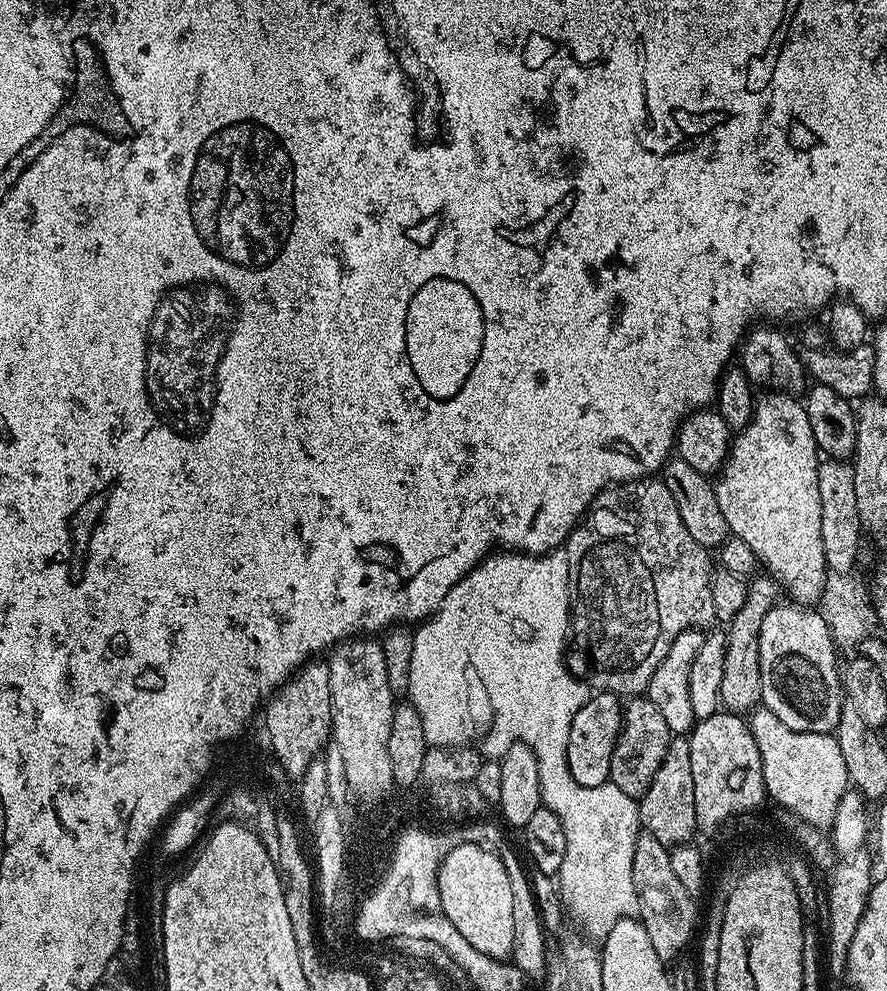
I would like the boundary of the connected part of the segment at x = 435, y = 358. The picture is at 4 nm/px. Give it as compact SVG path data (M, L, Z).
M434 278L434 282L426 282L426 286L422 286L422 290L418 290L418 294L414 294L414 298L410 298L410 310L406 310L406 354L410 366L414 370L414 378L418 378L418 382L422 382L422 390L426 390L426 394L430 394L436 400L448 400L454 394L458 394L462 390L462 386L466 382L466 378L470 378L470 370L474 370L473 361L482 350L482 310L478 306L478 298L470 297L460 283L451 284L446 282L446 278Z

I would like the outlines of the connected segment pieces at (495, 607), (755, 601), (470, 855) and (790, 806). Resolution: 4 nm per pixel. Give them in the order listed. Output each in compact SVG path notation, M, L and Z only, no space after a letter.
M500 550L489 554L471 568L459 582L446 594L433 616L429 616L412 632L412 653L410 654L410 682L406 693L407 699L418 710L422 718L422 734L426 734L426 742L434 748L459 748L475 746L481 757L499 758L505 756L512 744L525 744L534 754L538 764L538 782L540 783L540 802L558 816L562 830L565 832L565 858L558 873L558 895L560 903L570 913L573 912L584 923L583 931L593 941L603 941L612 927L620 920L632 918L640 911L640 903L634 890L632 867L634 866L634 846L640 835L640 810L637 801L631 796L622 794L618 786L610 782L602 786L578 786L570 774L566 762L566 742L570 742L570 722L574 722L574 714L589 698L590 689L583 680L568 671L566 663L566 641L570 636L570 609L568 607L568 554L564 550L553 550L538 556L529 556L515 550Z
M757 575L748 584L746 602L742 602L742 610L738 610L738 614L734 614L734 618L727 621L728 637L725 635L722 640L722 682L718 697L725 712L748 714L761 703L762 666L758 654L758 638L762 634L762 618L766 618L771 608L776 607L781 596L781 587L771 576Z
M462 844L443 853L436 872L442 910L454 930L458 930L474 950L495 960L507 961L515 946L515 922L510 876L502 860L479 844Z
M763 706L751 713L748 728L762 758L762 778L767 799L773 800L781 809L796 813L814 828L831 829L832 819L841 811L840 799L844 791L850 788L842 746L838 746L835 735L790 730L790 726L782 726L781 720Z

